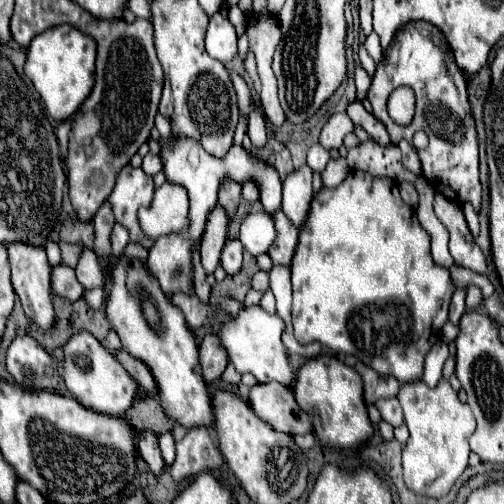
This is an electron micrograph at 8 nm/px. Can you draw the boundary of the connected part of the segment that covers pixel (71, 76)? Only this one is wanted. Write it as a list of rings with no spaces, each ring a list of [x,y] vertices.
[[[64,24],[38,34],[30,42],[24,74],[32,80],[36,92],[42,96],[48,114],[54,120],[64,122],[78,112],[84,98],[88,98],[88,94],[92,92],[94,64],[96,64],[96,42],[90,36],[82,34],[80,30]]]

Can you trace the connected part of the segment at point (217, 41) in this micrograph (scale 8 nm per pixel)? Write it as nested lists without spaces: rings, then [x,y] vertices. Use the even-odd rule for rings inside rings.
[[[216,14],[210,18],[208,34],[206,34],[206,50],[212,58],[218,58],[220,62],[230,62],[238,54],[238,34],[232,22]]]

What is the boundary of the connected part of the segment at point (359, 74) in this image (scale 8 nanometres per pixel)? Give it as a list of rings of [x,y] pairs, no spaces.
[[[356,66],[356,72],[354,72],[354,82],[356,82],[356,92],[358,92],[358,100],[366,96],[368,92],[368,86],[370,86],[370,76],[368,72],[362,68],[362,66]]]

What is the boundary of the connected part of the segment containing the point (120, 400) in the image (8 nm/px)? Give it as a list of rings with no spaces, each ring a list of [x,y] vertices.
[[[78,332],[76,336],[72,336],[72,340],[62,346],[62,352],[62,378],[66,382],[68,392],[90,410],[108,416],[124,416],[124,412],[134,402],[138,386],[128,376],[128,372],[124,372],[118,360],[90,332]]]

